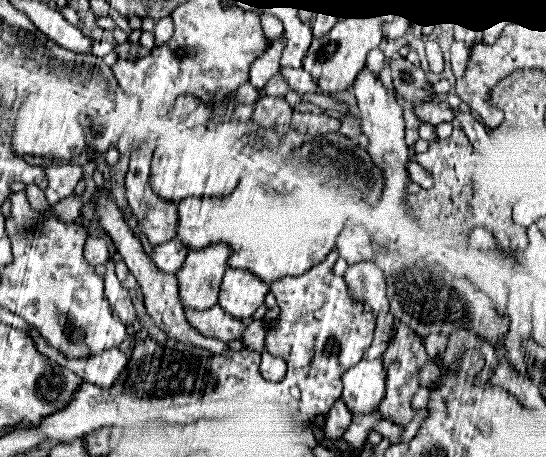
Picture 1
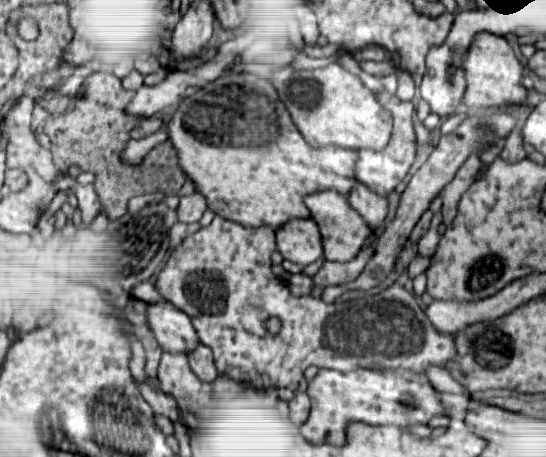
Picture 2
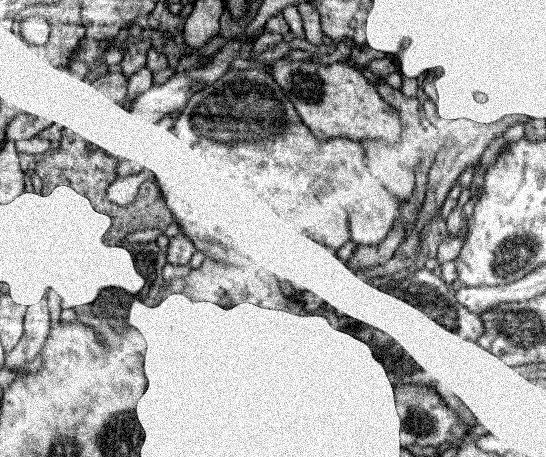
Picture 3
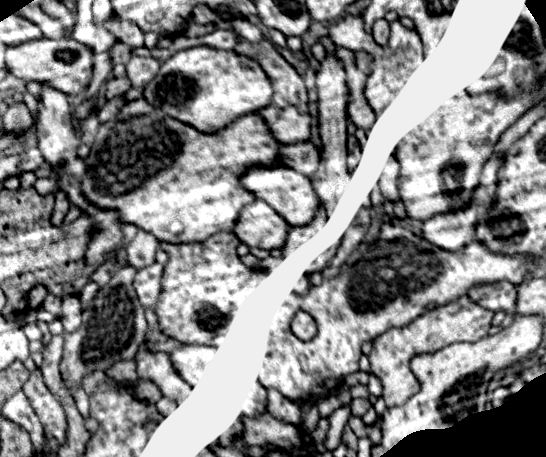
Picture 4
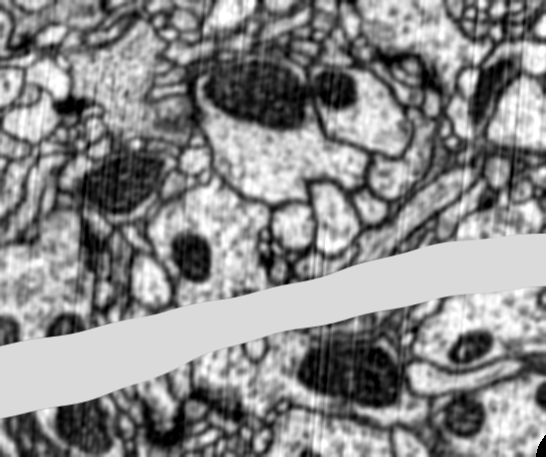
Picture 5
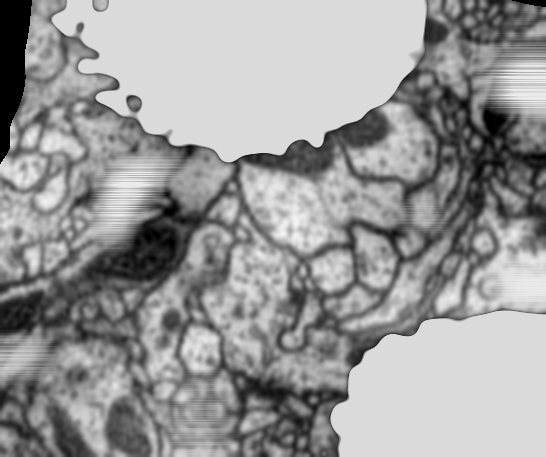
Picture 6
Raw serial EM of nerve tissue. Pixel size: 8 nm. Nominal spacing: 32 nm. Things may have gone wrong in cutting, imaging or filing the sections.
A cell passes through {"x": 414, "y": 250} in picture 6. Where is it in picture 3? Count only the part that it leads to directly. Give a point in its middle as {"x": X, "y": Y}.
{"x": 401, "y": 182}

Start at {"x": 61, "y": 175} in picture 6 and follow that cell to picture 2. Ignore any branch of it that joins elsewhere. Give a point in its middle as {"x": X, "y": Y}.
{"x": 21, "y": 213}

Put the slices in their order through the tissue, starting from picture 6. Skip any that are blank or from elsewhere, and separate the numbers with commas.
6, 1, 4, 5, 2, 3

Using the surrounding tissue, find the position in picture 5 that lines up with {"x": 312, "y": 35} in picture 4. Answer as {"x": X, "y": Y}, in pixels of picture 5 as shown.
{"x": 471, "y": 145}

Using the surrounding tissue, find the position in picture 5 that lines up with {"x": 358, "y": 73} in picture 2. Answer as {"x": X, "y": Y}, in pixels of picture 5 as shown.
{"x": 389, "y": 80}

